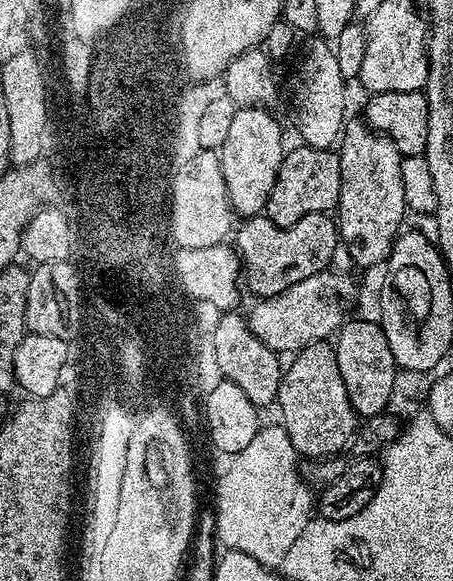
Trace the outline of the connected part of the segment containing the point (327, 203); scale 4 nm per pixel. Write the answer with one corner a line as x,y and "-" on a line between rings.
298,146
284,155
277,182
273,182
273,190
267,199
265,215
278,228
293,226
293,222
301,222
305,214
318,212
334,213
339,207
341,194
341,162
339,153
326,148
309,148

